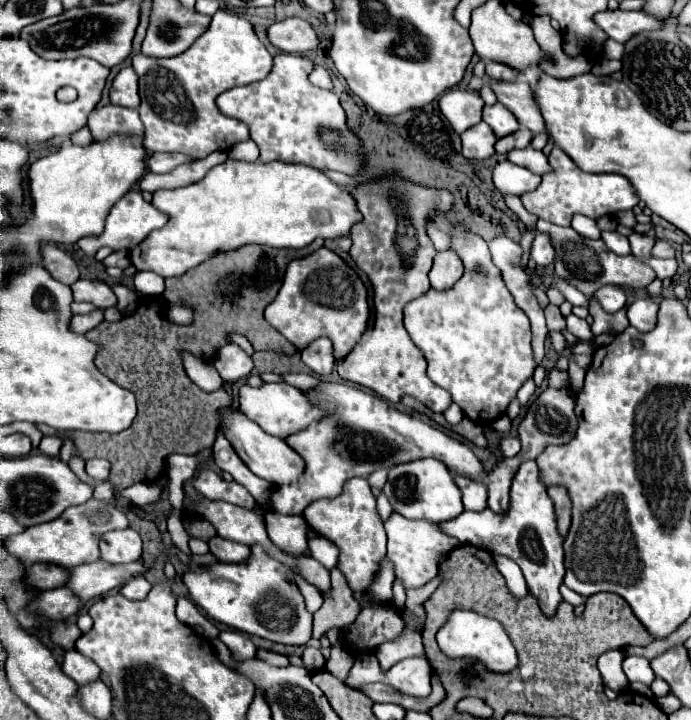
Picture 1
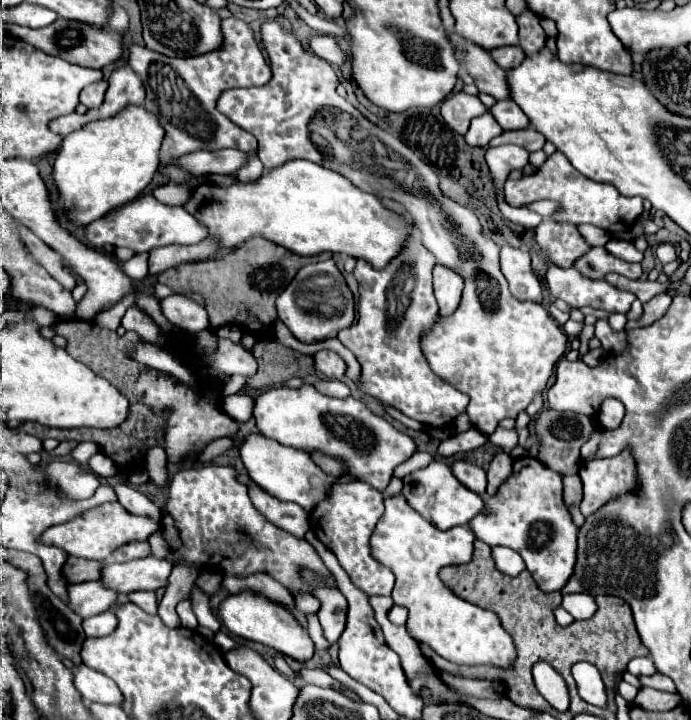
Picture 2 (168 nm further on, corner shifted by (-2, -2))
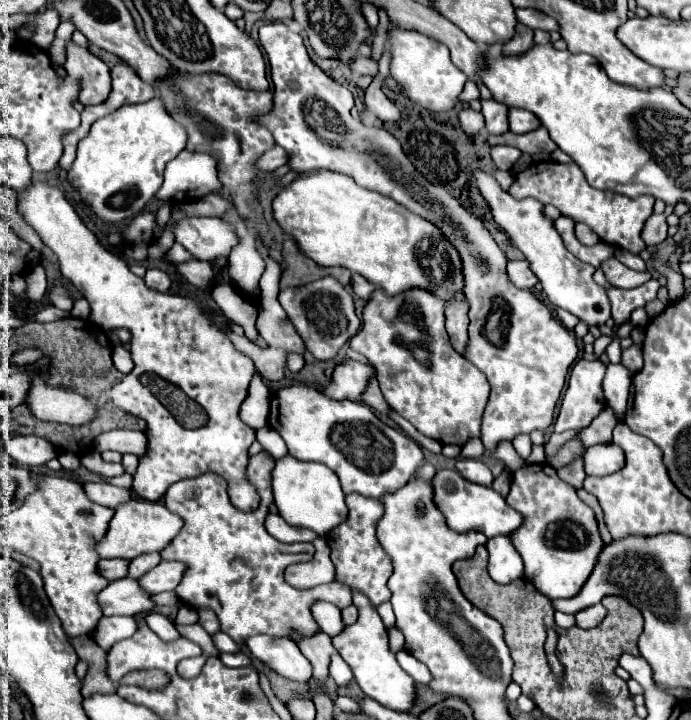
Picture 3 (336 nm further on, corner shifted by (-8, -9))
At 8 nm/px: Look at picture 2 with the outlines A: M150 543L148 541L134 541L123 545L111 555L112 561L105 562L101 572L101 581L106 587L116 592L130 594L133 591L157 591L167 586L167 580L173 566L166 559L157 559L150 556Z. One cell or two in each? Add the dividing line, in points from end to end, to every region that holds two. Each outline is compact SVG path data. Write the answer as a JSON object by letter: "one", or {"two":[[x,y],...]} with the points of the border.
{"A":{"two":[[149,556],[125,562],[112,561]]}}

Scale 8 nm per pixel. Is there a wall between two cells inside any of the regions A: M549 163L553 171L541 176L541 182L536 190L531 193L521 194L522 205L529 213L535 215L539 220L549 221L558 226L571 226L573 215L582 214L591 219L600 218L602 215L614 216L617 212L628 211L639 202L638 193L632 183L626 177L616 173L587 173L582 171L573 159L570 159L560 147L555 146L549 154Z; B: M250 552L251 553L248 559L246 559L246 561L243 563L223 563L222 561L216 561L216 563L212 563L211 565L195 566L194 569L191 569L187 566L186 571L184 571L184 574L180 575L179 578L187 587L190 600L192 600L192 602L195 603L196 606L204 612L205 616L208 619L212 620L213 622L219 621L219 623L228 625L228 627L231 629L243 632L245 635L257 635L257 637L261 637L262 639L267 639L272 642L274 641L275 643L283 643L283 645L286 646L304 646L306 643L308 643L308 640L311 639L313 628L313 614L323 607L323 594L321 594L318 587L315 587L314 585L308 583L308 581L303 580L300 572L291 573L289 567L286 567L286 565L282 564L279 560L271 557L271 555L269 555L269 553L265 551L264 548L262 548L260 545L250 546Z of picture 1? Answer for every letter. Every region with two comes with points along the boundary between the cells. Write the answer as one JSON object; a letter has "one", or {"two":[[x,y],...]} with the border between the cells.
{"A":"one","B":{"two":[[292,573],[292,580],[303,596],[305,607],[313,613]]}}

